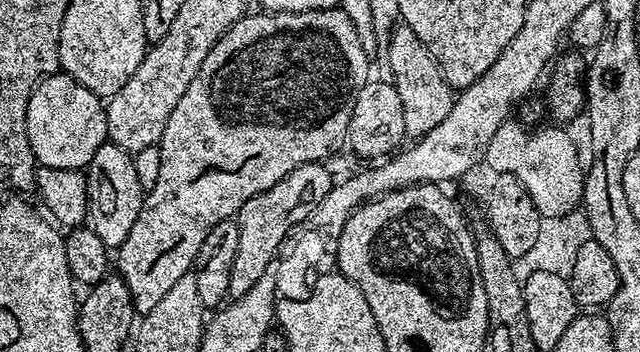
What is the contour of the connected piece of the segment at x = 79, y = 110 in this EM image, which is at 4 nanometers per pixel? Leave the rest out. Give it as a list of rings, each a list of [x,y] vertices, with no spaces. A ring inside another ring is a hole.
[[[51,74],[36,85],[30,96],[30,104],[26,108],[26,132],[30,148],[40,166],[83,171],[90,164],[94,152],[98,152],[98,148],[108,136],[105,103],[97,94],[90,92],[90,88],[78,84],[78,80],[74,80],[69,74]]]

